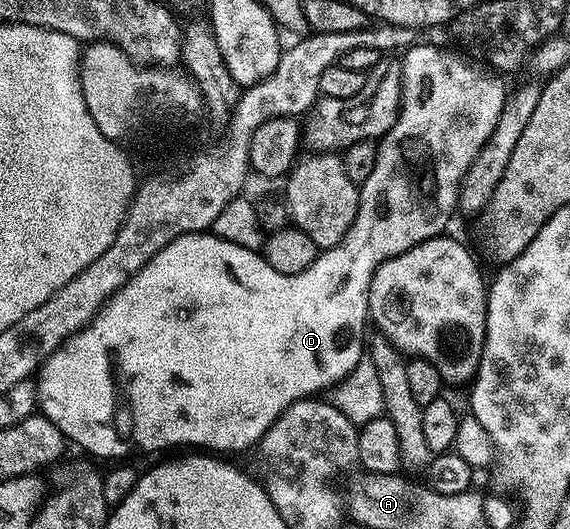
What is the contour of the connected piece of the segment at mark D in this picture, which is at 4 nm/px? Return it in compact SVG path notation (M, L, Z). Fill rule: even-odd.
M413 44L403 51L400 64L400 113L396 115L396 122L390 132L379 139L374 172L370 172L368 179L359 187L358 212L343 242L321 249L310 268L294 276L286 276L282 272L274 272L274 268L270 268L260 250L242 248L211 232L178 236L170 244L166 244L162 252L152 257L123 288L113 292L103 308L89 320L88 325L70 336L41 364L34 378L39 413L49 418L59 430L63 430L65 439L71 445L73 442L74 445L81 446L86 453L93 454L96 458L116 458L112 460L127 459L124 458L127 454L136 454L139 450L144 454L152 454L155 450L168 450L171 446L188 446L184 448L199 448L204 452L248 450L251 446L253 449L274 424L274 420L278 420L280 413L290 408L290 404L319 395L319 390L331 391L347 377L361 358L365 357L364 325L369 325L370 322L368 293L370 280L374 280L374 272L386 260L445 233L444 225L451 220L452 213L457 213L456 201L466 172L470 164L474 164L474 156L478 156L486 140L490 140L490 132L494 132L498 116L502 116L506 97L504 82L500 79L503 77L463 62L455 49L443 50L440 46L420 45Z

